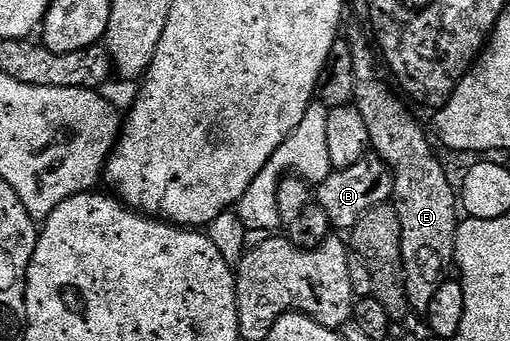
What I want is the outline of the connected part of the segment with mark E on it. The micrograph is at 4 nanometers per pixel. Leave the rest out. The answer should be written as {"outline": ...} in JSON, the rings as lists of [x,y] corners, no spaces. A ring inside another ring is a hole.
{"outline":[[[359,32],[349,36],[349,43],[353,50],[353,74],[357,74],[353,107],[359,111],[361,118],[365,118],[374,155],[386,162],[395,177],[393,200],[401,222],[401,254],[403,270],[407,273],[407,300],[416,313],[426,314],[429,302],[433,302],[433,294],[437,294],[445,279],[443,271],[455,264],[455,234],[461,223],[457,211],[457,188],[451,185],[442,162],[435,157],[422,126],[399,101],[400,93],[395,93],[385,81],[375,80],[379,76],[379,68],[375,65],[376,49],[372,45],[371,49]]]}

